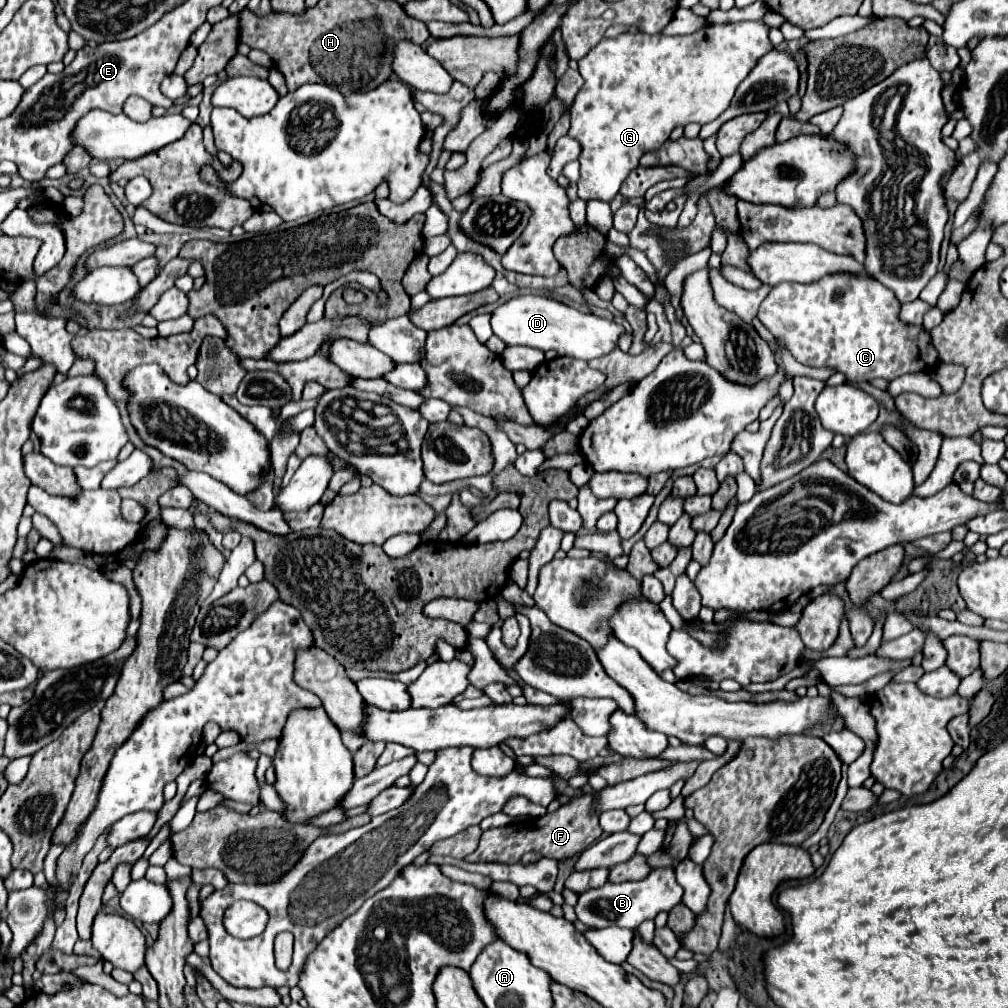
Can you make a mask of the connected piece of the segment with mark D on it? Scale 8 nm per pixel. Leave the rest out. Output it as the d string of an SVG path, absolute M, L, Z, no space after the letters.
M544 295L514 297L500 305L492 313L492 329L506 345L528 345L542 351L554 349L558 355L568 355L582 361L608 355L614 351L614 347L618 347L618 339L626 333L626 329L614 321L596 317L592 313L582 313Z

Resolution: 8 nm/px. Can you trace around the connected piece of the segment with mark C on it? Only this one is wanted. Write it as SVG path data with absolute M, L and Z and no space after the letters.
M834 273L816 283L780 283L774 285L762 301L758 319L768 327L774 337L788 343L792 357L810 367L834 367L850 381L870 381L876 377L896 379L904 373L928 371L938 361L936 349L930 347L930 333L924 327L908 327L898 319L900 303L894 293L880 281L868 275Z

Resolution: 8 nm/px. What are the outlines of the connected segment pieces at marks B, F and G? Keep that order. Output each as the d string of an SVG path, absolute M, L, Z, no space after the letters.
M654 869L642 881L626 881L626 883L606 883L598 887L598 891L586 891L580 895L576 905L576 915L584 925L590 927L626 927L636 929L642 921L654 919L658 913L670 913L676 905L682 903L682 887L676 883L674 869Z
M586 793L584 797L572 799L568 805L562 805L554 813L546 813L540 819L522 819L514 821L506 827L488 829L480 837L478 849L466 857L470 863L518 863L520 857L528 851L538 851L544 857L564 861L570 859L584 849L588 849L598 837L602 835L598 825L598 815L592 811L592 795Z
M740 21L726 25L706 25L692 35L644 35L644 33L622 33L614 39L602 39L584 59L578 61L584 87L580 89L572 105L572 127L570 133L582 145L580 155L580 199L600 199L610 203L624 179L632 169L638 167L640 157L646 151L654 151L664 143L674 127L686 123L710 123L714 121L732 101L736 87L748 77L756 59L772 51L768 39L768 25L764 21Z

